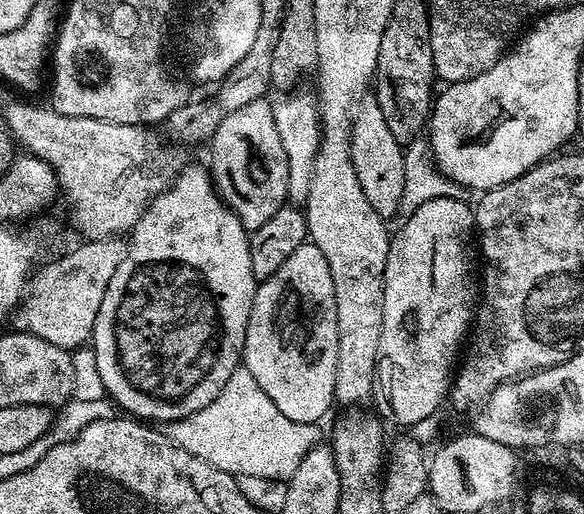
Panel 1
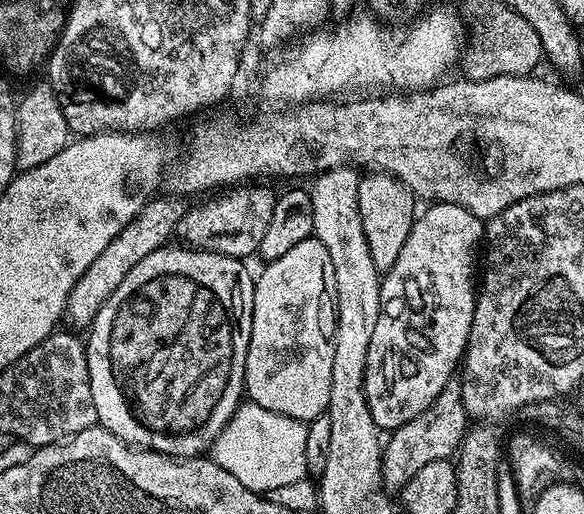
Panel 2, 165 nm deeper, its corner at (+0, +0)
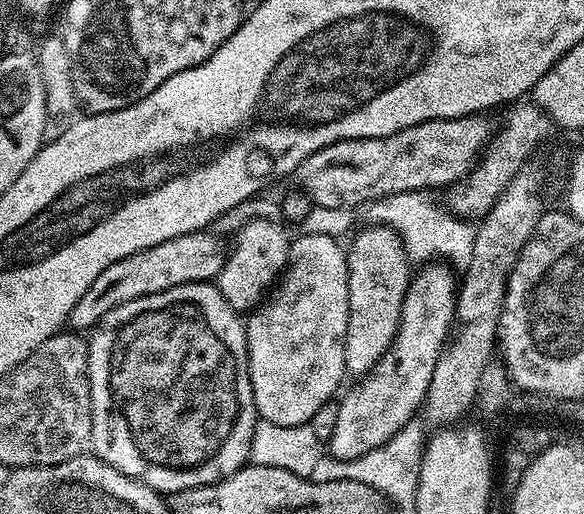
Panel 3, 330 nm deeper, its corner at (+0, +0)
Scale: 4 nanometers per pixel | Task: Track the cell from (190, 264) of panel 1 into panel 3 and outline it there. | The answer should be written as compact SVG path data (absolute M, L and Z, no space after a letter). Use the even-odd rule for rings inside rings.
M215 283L183 284L158 294L146 294L122 306L114 306L91 329L88 342L88 377L90 378L90 402L92 403L92 447L91 451L100 460L106 461L114 470L126 474L135 480L141 480L146 486L161 494L181 492L187 488L197 488L213 484L223 476L234 474L249 463L252 454L252 439L258 423L256 403L252 393L252 383L248 373L248 329L241 313L226 302Z

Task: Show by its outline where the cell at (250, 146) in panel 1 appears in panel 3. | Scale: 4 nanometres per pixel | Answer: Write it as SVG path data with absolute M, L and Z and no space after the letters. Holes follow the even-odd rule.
M212 230L182 234L178 238L158 242L158 246L150 246L138 254L130 254L114 262L114 266L106 266L106 270L94 278L90 290L86 290L86 294L74 302L74 310L70 310L68 315L68 324L76 330L91 330L103 316L114 310L114 306L122 306L122 302L130 302L146 294L158 294L174 286L215 281L224 265L225 255L226 244Z

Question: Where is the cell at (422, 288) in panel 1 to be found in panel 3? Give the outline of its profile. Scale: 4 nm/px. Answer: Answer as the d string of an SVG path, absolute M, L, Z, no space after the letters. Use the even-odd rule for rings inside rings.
M428 262L421 268L424 269L417 276L415 273L409 279L398 334L390 346L390 350L372 367L372 371L367 376L356 382L348 393L345 391L339 397L338 422L334 427L333 436L326 442L327 455L329 452L336 460L354 462L362 454L382 447L388 440L396 439L398 430L402 430L402 426L406 426L406 422L414 419L424 403L430 386L430 378L434 378L434 366L452 331L452 322L456 314L458 280L455 275L452 277L453 269L444 262Z

